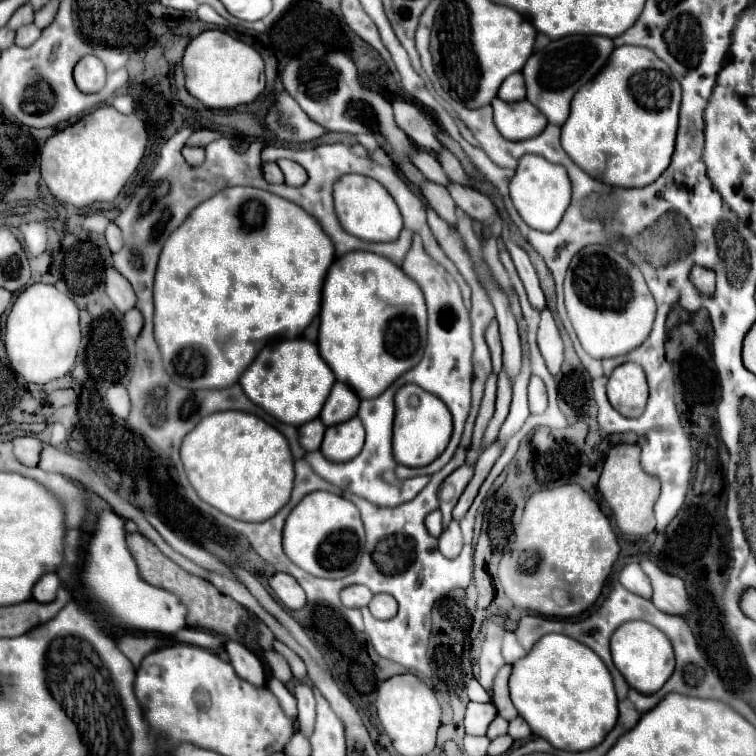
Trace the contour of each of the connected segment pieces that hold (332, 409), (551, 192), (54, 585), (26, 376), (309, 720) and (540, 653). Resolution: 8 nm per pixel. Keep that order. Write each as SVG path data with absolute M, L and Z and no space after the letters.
M334 383L334 387L322 407L320 421L326 427L348 421L358 413L358 405L360 405L360 399L356 397L356 393L352 393L352 389L348 389L348 385Z
M524 155L518 161L514 177L510 179L510 199L528 227L538 231L552 231L560 223L570 203L570 181L566 169L552 165L540 155Z
M44 573L32 589L32 599L36 601L52 601L56 597L56 589L62 585L60 577L56 573Z
M30 285L16 297L12 311L6 317L4 345L10 369L26 383L44 385L52 379L64 377L72 369L80 345L78 309L74 301L54 285Z
M298 683L294 697L298 699L298 731L304 737L310 737L314 731L314 713L316 713L314 711L314 707L316 707L314 691L310 685Z
M544 635L526 657L512 663L508 685L518 715L524 717L536 737L546 739L554 749L590 751L616 725L616 693L606 665L592 649L566 635Z

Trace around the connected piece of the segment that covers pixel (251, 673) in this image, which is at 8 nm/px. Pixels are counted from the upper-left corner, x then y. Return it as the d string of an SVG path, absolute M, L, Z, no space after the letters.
M230 641L228 643L228 657L230 657L234 671L244 681L248 681L252 685L264 685L264 681L266 681L264 663L252 651L248 651L244 645L240 645L236 641Z

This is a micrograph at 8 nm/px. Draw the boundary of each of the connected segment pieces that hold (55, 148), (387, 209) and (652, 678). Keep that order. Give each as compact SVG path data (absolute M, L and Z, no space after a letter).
M100 107L94 113L82 117L74 125L68 125L66 129L54 133L50 139L46 139L42 153L40 153L40 171L42 179L48 185L50 193L60 201L68 203L74 207L88 207L96 201L112 201L128 177L136 171L140 159L144 157L146 149L146 129L144 123L132 113L132 115L122 115L114 107Z
M342 175L334 183L334 209L342 229L362 241L396 241L402 229L402 217L398 205L392 201L392 195L376 179L366 175Z
M630 621L620 625L610 639L612 659L626 683L644 695L656 693L674 671L674 653L668 637L646 621Z

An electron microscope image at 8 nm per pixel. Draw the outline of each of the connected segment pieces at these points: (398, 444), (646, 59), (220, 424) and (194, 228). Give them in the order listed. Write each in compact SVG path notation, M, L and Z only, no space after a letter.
M404 385L394 397L394 435L392 435L392 455L400 465L406 467L426 467L446 449L452 435L452 415L448 407L432 393L420 389L418 385Z
M622 45L612 51L604 69L576 91L570 117L562 125L562 149L592 179L612 187L646 187L654 183L670 165L678 129L680 85L668 75L670 69L650 49Z
M220 411L204 417L184 437L180 459L198 497L238 521L270 519L290 499L294 461L288 441L278 429L256 415Z
M226 187L218 191L214 197L200 203L186 217L186 221L170 233L160 253L156 279L154 279L154 339L158 343L162 363L170 379L184 389L224 389L224 387L234 385L244 373L244 369L254 361L254 357L272 337L278 335L282 339L294 339L302 335L302 331L318 315L322 283L332 261L334 261L334 247L332 247L330 237L320 229L314 217L304 213L304 209L300 209L296 203L288 199L282 199L278 195L272 195L268 191L254 189L254 187Z

